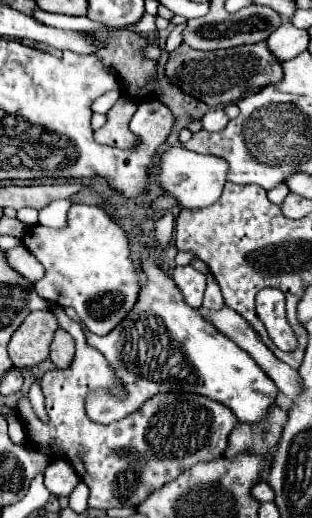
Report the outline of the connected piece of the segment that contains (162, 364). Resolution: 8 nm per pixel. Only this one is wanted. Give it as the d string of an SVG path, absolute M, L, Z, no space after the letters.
M149 252L143 258L143 266L147 284L141 288L139 300L127 318L107 336L95 336L85 328L87 342L111 362L117 378L127 386L123 400L103 390L91 392L87 398L89 418L99 424L111 424L135 412L147 398L159 392L195 392L229 406L245 424L265 420L279 394L275 382L247 352L217 332L215 326L203 318L201 310L183 302L175 282L153 262Z

